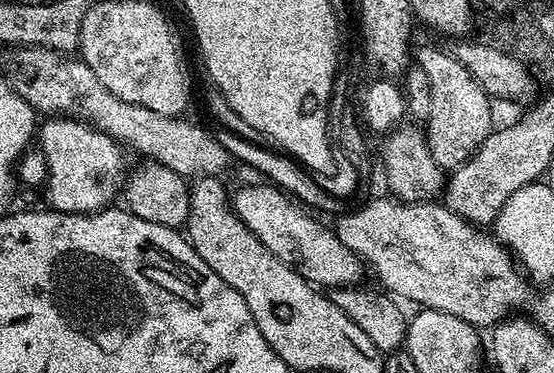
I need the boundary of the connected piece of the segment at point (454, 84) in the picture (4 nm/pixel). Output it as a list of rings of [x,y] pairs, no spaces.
[[[422,46],[416,50],[416,64],[428,78],[430,85],[430,113],[424,122],[426,139],[443,172],[453,172],[476,153],[482,141],[492,131],[490,124],[490,106],[492,99],[476,84],[472,72],[452,57],[449,49],[438,46]]]

